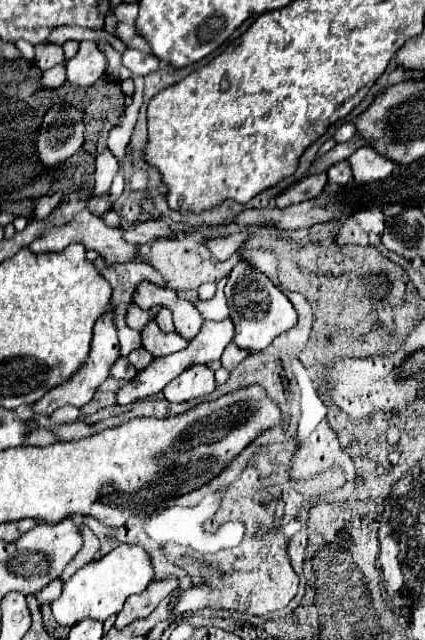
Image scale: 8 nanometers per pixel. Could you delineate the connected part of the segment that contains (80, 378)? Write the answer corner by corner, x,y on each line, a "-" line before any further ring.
109,304
107,314
105,314
97,324
95,324
95,334
93,334
91,352
89,352
87,364
85,364
85,366
83,366
83,368
81,368
81,370
79,370
79,372
77,372
69,382
65,382
63,386
55,388
55,390
49,390
49,392
39,400
39,402
35,402
35,404
31,406
33,416
39,416
39,414
43,414
43,416
51,416
57,408
67,406
67,404
77,406
77,408
85,406
85,404
93,398
93,394
95,394
97,386
109,378
109,368
113,366
113,362
115,362
117,358
119,358
119,342
117,342
117,332
115,332
115,324
113,324
111,304

